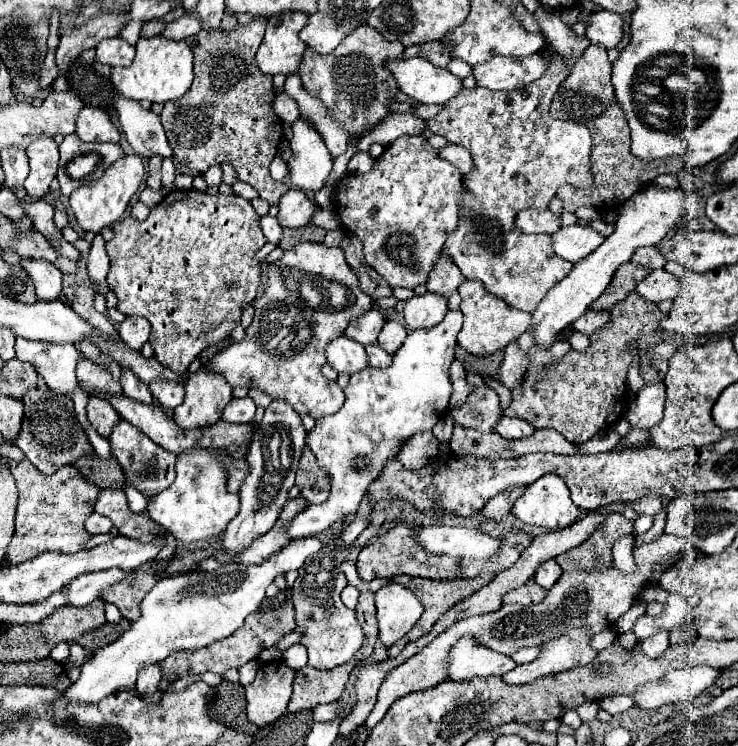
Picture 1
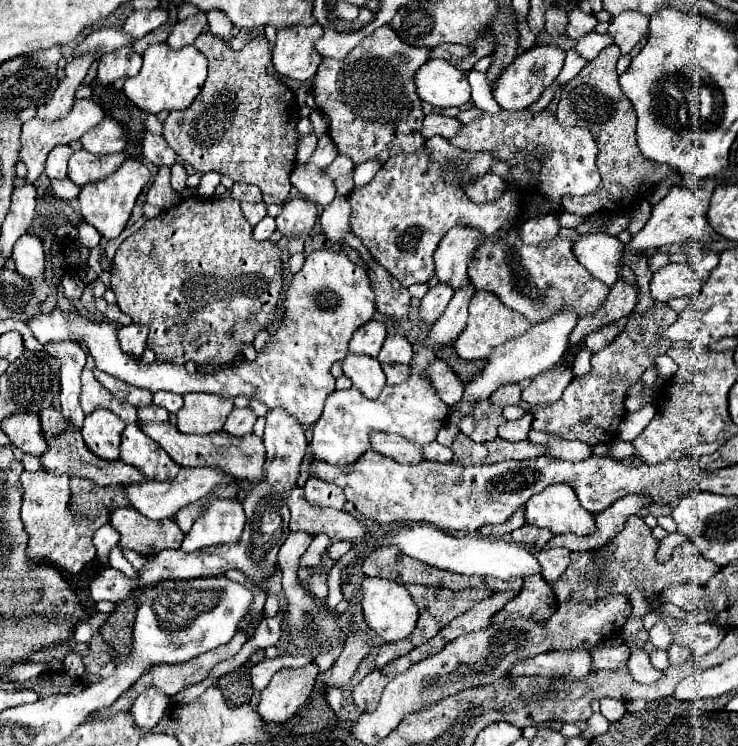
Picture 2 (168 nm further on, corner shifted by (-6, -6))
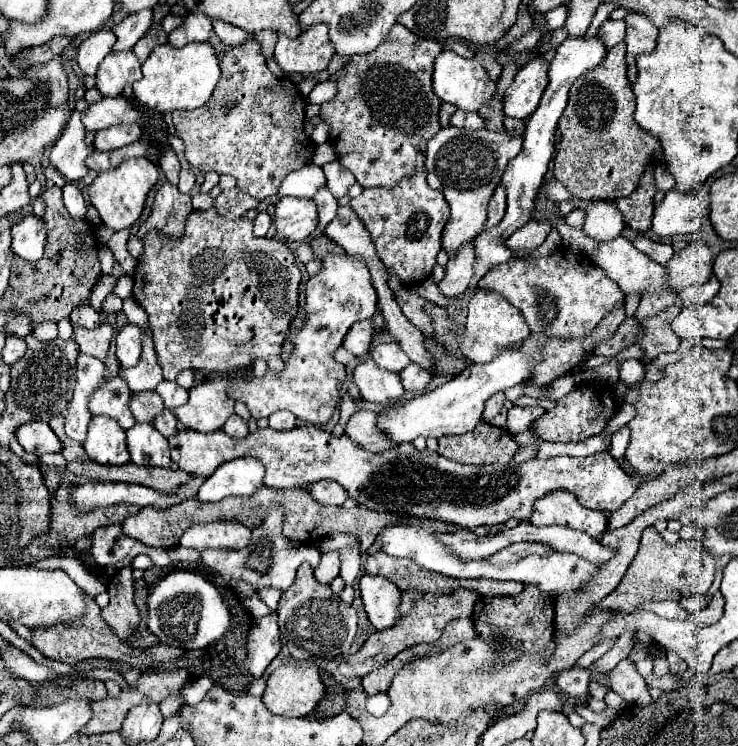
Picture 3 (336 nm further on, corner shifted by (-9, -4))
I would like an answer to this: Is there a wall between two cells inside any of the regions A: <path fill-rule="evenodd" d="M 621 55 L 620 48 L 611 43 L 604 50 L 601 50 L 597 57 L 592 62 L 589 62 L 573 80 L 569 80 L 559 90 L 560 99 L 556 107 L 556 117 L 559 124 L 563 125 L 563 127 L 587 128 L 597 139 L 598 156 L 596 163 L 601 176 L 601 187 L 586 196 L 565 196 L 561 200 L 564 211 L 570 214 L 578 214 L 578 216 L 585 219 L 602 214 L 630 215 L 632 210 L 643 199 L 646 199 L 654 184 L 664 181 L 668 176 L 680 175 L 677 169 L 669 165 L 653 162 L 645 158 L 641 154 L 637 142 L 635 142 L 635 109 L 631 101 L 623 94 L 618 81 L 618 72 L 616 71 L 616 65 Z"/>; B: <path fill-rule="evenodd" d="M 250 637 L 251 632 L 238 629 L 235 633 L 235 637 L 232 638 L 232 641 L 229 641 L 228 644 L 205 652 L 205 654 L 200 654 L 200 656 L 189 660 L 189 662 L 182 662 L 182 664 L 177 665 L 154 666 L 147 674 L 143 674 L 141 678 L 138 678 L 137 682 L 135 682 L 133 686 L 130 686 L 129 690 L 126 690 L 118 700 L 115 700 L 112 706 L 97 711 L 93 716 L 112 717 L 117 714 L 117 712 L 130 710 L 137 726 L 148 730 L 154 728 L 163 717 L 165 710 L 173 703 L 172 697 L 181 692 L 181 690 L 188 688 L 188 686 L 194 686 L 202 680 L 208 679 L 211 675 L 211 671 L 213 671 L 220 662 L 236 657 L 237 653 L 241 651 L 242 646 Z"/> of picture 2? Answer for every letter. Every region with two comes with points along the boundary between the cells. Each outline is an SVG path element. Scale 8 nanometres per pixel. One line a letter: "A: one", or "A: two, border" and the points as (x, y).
A: one
B: two, border (171, 697), (154, 685), (150, 685), (134, 701), (130, 709)

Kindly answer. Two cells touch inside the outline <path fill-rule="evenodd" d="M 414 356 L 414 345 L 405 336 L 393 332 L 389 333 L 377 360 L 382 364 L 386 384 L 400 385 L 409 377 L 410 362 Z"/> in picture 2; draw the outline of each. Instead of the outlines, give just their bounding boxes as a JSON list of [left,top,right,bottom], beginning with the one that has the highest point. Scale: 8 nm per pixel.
[[376,332,414,365],[382,365,410,386]]

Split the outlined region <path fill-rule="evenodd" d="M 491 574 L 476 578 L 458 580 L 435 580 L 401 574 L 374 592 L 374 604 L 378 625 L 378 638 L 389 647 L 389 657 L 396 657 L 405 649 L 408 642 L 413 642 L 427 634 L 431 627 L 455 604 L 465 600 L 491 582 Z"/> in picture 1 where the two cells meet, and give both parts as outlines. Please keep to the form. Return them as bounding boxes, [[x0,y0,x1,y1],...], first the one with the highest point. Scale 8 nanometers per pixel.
[[389,574,493,657],[374,581,423,647]]

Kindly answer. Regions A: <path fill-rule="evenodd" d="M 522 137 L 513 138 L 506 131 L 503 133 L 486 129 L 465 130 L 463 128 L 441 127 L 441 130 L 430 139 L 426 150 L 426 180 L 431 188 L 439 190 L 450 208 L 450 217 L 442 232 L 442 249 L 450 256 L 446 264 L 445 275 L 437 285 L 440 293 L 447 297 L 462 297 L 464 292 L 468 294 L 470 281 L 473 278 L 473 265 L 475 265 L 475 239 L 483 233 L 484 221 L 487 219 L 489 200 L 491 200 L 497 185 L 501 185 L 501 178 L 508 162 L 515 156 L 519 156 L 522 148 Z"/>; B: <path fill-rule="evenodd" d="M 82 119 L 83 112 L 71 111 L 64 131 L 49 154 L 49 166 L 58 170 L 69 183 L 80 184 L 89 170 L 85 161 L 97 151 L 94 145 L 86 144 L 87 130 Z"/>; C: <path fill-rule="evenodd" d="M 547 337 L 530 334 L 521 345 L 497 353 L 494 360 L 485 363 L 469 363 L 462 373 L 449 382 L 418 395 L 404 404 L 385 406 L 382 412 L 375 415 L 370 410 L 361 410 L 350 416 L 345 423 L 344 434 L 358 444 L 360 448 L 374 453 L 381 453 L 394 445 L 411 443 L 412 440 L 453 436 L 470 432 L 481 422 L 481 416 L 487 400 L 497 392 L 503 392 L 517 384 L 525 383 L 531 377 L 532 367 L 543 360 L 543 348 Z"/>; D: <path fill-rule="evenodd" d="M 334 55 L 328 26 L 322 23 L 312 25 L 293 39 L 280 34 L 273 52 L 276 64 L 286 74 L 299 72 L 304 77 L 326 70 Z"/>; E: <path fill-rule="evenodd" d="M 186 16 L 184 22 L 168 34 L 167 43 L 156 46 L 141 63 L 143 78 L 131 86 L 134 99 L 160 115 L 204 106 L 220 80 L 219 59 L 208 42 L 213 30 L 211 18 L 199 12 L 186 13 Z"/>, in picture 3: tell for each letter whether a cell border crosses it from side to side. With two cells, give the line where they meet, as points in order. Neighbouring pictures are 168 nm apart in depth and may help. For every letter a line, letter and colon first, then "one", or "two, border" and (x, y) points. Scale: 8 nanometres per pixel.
A: two, border (474, 240), (465, 242), (450, 257)
B: one
C: two, border (377, 415), (375, 424), (377, 429), (394, 444)
D: one
E: two, border (207, 42), (196, 41), (180, 46), (167, 43)

